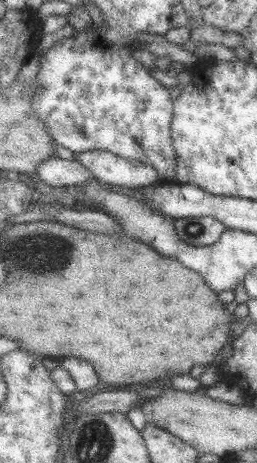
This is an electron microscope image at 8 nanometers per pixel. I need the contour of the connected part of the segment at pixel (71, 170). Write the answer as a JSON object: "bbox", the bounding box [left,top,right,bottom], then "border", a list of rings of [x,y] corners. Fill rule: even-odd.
{"bbox":[35,156,93,187],"border":[[[57,156],[43,161],[35,175],[50,187],[65,187],[74,185],[78,187],[93,179],[93,172],[83,163],[73,159],[61,159]]]}

